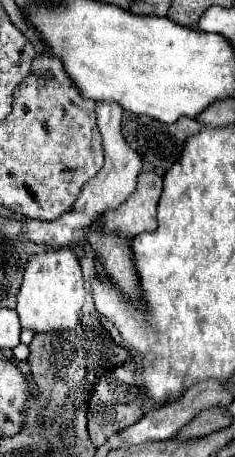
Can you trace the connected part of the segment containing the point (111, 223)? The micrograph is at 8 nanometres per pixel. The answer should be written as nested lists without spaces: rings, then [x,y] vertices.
[[[155,171],[139,173],[135,191],[127,197],[123,205],[107,211],[103,221],[105,233],[115,233],[119,237],[135,237],[143,231],[157,229],[157,203],[161,197],[163,179]]]

